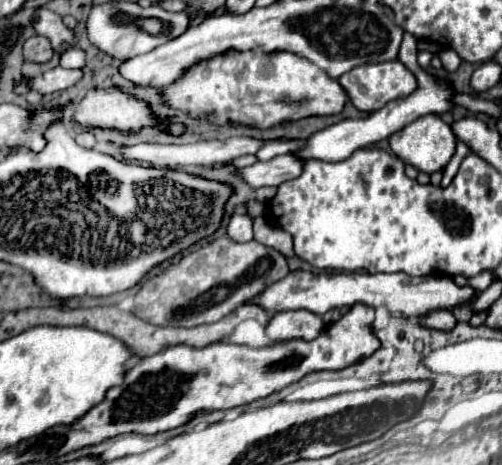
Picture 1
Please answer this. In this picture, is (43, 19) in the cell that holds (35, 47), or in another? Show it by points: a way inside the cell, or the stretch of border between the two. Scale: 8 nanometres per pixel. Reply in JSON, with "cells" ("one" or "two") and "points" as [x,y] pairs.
{"cells":"two","points":[[36,34],[43,36],[44,38],[47,38],[47,41],[50,41],[51,49],[53,50],[54,54]]}

